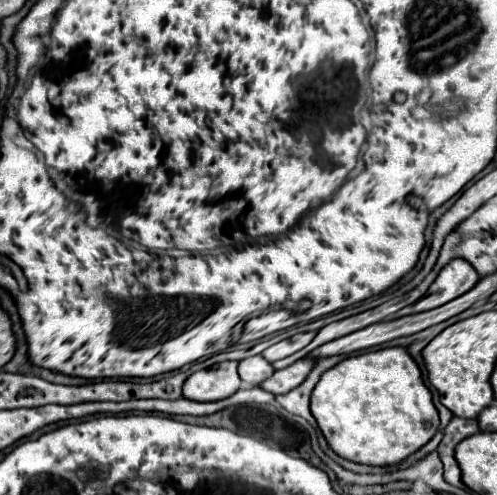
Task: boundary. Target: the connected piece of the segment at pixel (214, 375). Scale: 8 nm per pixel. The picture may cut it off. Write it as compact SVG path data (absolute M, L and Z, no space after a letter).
M222 361L214 367L200 369L186 379L184 395L190 401L218 401L230 397L242 387L238 377L238 361Z

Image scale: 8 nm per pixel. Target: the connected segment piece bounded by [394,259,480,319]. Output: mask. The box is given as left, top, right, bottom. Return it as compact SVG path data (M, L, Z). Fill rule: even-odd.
M456 259L454 263L448 263L442 269L442 273L438 275L438 279L432 283L430 291L422 299L418 299L414 305L408 305L408 307L400 309L398 313L394 313L394 319L436 309L436 307L464 295L466 291L470 291L478 283L478 279L480 277L472 269L470 263L466 263L464 259Z

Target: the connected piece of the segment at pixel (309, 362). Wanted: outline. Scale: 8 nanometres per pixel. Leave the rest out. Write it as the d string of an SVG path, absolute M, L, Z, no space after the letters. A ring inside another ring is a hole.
M306 357L306 359L300 359L296 363L292 363L290 367L282 369L282 371L276 371L270 381L264 381L260 387L274 393L274 395L280 395L280 393L288 393L290 389L298 387L310 373L310 369L316 365L314 359Z

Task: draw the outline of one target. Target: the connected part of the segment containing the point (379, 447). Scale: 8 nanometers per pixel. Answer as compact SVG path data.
M404 347L354 355L328 369L314 387L310 411L336 455L372 467L402 463L424 447L440 425L432 393Z

